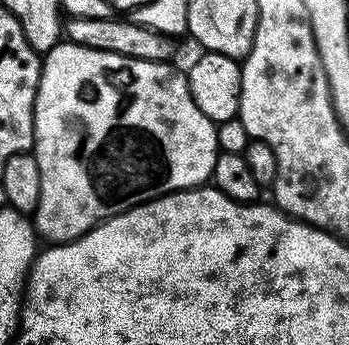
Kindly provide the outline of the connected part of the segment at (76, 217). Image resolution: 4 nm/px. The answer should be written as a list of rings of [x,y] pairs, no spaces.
[[[71,42],[55,44],[43,57],[40,85],[34,102],[34,155],[38,162],[38,174],[42,174],[42,198],[34,213],[34,228],[43,239],[45,236],[52,244],[67,244],[70,240],[86,235],[97,224],[109,220],[112,216],[129,212],[139,204],[156,200],[160,196],[168,196],[172,192],[187,192],[189,188],[198,188],[211,181],[214,162],[221,147],[220,140],[216,137],[217,125],[213,124],[210,118],[206,118],[202,110],[198,110],[188,89],[187,75],[183,71],[175,72],[172,66],[168,62],[159,64],[138,58],[126,58],[122,54],[106,50],[90,50],[86,46],[78,46]]]

